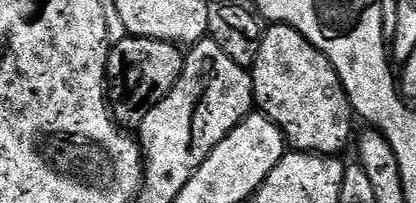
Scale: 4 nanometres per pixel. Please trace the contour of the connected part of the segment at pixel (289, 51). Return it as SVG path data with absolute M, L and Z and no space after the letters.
M273 25L266 30L251 74L256 110L281 129L292 150L340 156L349 138L351 143L355 116L341 78L329 58L293 27Z

